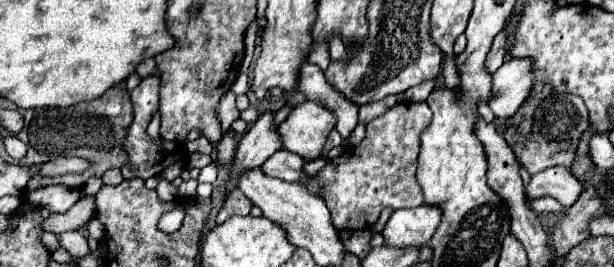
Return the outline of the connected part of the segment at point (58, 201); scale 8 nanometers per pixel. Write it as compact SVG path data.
M48 185L36 191L26 191L24 199L36 207L46 207L50 213L66 213L80 199L80 191L64 185Z

